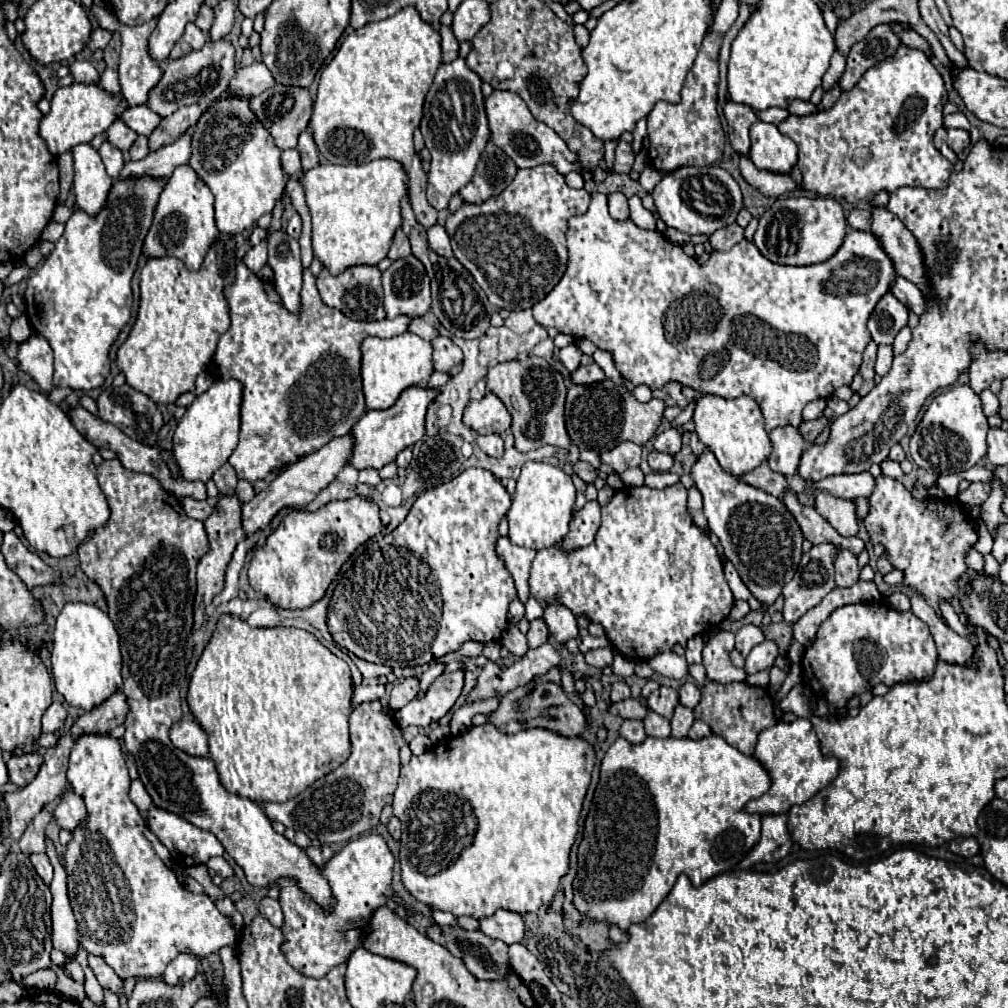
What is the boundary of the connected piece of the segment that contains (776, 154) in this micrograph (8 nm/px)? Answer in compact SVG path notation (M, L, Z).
M762 120L754 122L750 128L750 140L750 160L756 164L756 168L784 174L796 164L796 144L774 124L766 124Z

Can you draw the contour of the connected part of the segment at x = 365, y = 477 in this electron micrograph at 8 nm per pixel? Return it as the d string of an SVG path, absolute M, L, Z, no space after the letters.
M364 468L364 470L360 470L360 482L362 482L362 484L370 484L370 486L378 486L378 484L382 482L382 478L380 478L378 470L374 470L374 468Z

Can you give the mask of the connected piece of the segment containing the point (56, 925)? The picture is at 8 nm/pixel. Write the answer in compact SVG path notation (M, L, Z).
M46 840L46 848L48 848L50 862L54 864L54 880L50 884L50 890L54 896L52 900L52 944L54 948L64 950L68 958L74 958L74 952L78 948L78 926L76 926L76 918L74 918L74 912L68 900L68 892L66 892L66 870L58 862L56 850L50 840Z

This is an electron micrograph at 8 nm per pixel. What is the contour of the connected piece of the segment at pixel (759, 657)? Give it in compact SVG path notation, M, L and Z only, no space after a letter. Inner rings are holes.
M764 640L762 644L754 646L752 652L746 656L744 672L746 674L756 674L760 670L766 670L766 668L774 666L776 658L778 658L778 646L776 646L776 642Z

